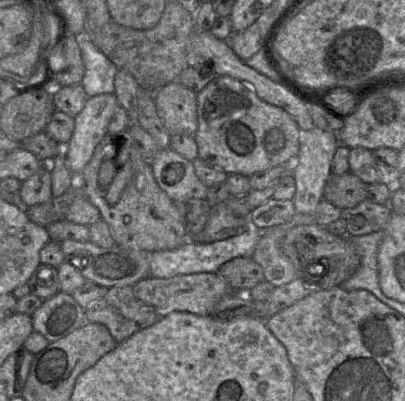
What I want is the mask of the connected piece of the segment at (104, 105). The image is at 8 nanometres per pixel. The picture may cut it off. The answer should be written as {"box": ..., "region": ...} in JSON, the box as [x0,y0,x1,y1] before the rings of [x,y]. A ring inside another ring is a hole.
{"box":[64,94,119,176],"region":[[[100,94],[88,97],[82,111],[74,117],[73,135],[64,146],[64,157],[74,176],[81,175],[95,148],[108,134],[108,125],[119,106],[115,94]]]}

